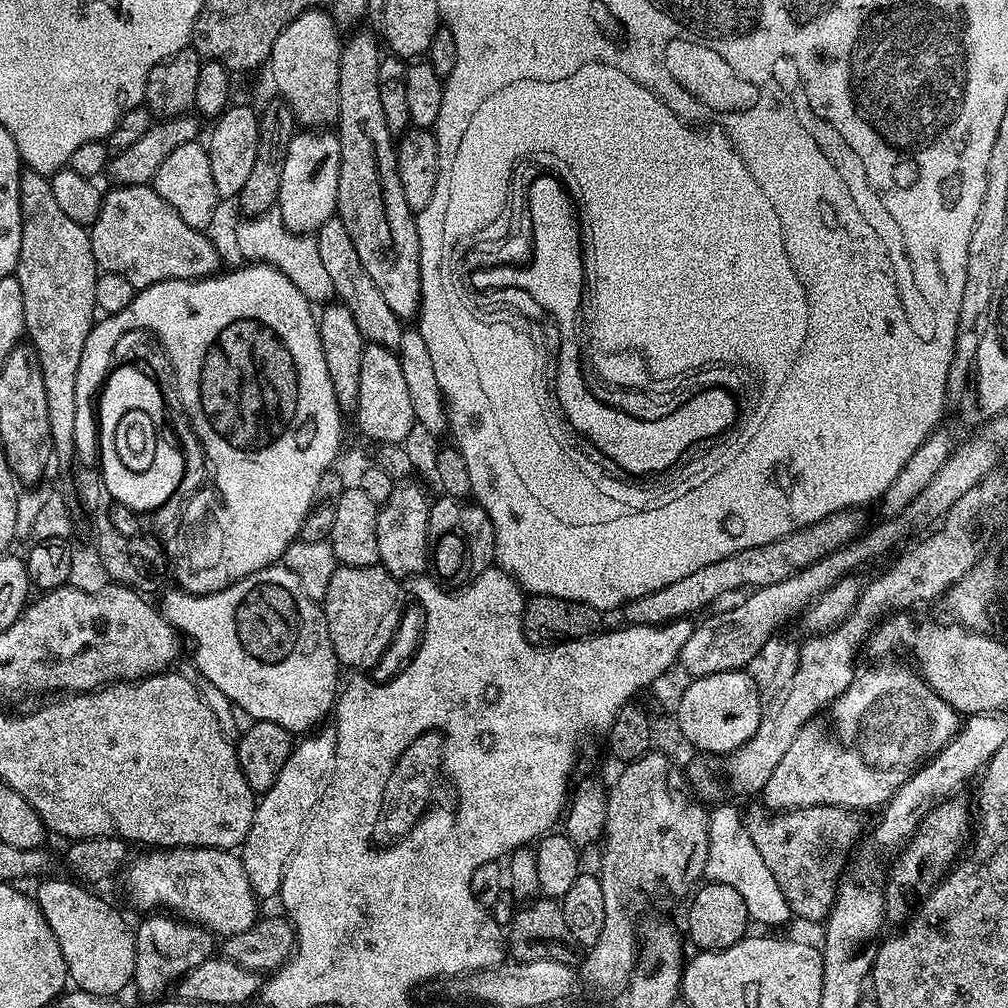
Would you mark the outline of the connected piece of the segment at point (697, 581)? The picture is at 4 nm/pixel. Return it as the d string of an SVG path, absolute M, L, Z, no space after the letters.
M856 510L835 512L824 520L814 522L794 534L788 534L786 538L768 542L766 546L750 546L750 550L738 550L730 554L730 558L722 558L722 562L710 562L710 566L702 566L702 570L694 570L694 574L678 578L678 582L670 582L670 586L662 586L662 590L654 590L625 604L622 609L623 623L666 624L670 620L691 617L691 612L703 613L707 604L714 603L727 592L736 592L739 588L755 590L782 582L856 540L861 531L860 515L862 514Z

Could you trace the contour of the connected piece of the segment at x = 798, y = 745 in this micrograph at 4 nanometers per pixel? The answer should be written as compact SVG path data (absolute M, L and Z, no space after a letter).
M884 662L881 668L862 671L846 691L830 705L832 711L832 732L827 736L816 722L809 722L799 730L794 742L774 768L770 780L762 791L763 807L769 810L795 810L814 806L834 806L835 808L879 809L888 803L901 786L911 778L923 764L937 756L950 742L950 738L961 727L961 717L941 696L932 689L911 667Z

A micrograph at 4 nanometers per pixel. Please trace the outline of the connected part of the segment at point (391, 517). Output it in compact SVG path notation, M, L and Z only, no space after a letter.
M400 482L395 485L384 504L378 508L378 554L380 564L390 575L403 578L415 578L425 571L430 564L430 549L428 546L428 510L430 507L429 497L424 497L424 492L412 482Z

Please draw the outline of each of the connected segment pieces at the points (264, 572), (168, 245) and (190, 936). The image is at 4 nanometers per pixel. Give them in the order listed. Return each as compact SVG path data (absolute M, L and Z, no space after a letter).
M263 568L217 592L175 591L163 593L164 601L158 604L160 615L183 637L192 639L199 675L218 686L218 690L222 690L235 707L246 710L253 721L274 722L287 732L304 734L315 729L327 712L329 715L333 711L338 695L336 675L342 672L342 665L330 642L323 607L298 586L298 578L294 578L288 568Z
M121 184L109 189L103 193L98 218L90 226L97 269L122 274L122 278L138 290L163 280L202 280L221 271L222 261L207 235L199 228L186 226L186 222L178 218L178 210L174 210L155 188L147 184Z
M148 914L140 925L135 925L136 961L134 962L134 988L144 996L160 998L187 972L194 970L203 960L213 955L213 933L195 922L185 922L168 914Z

